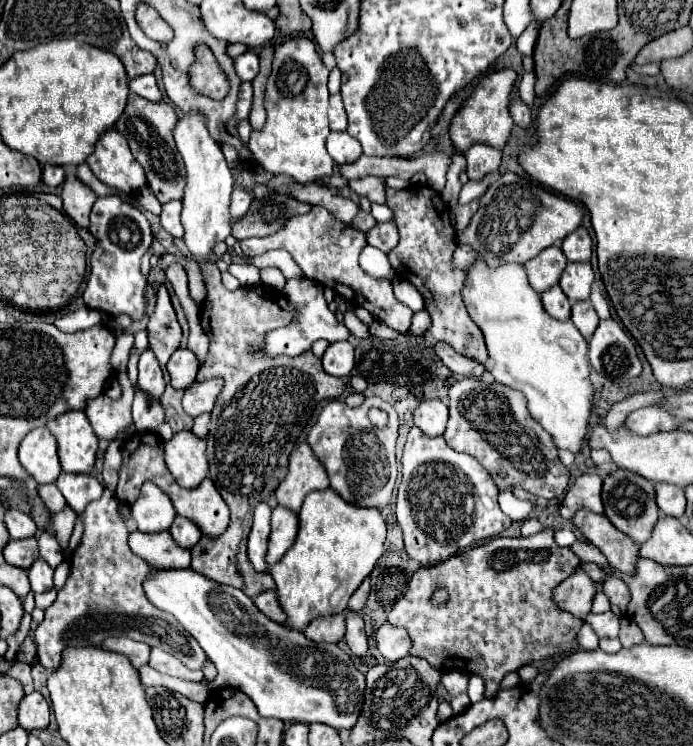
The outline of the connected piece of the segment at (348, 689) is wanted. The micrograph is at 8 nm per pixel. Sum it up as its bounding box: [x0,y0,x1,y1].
[143,570,365,730]

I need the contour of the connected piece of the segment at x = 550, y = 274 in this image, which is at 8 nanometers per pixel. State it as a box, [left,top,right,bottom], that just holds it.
[525,246,567,294]

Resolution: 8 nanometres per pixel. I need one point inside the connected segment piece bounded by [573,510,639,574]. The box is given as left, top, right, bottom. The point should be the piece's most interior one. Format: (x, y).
(622, 553)

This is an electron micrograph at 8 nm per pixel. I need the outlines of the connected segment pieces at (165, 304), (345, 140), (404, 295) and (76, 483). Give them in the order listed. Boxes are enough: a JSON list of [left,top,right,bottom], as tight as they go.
[[147,284,181,378],[327,132,361,164],[393,276,423,312],[55,472,103,514]]

